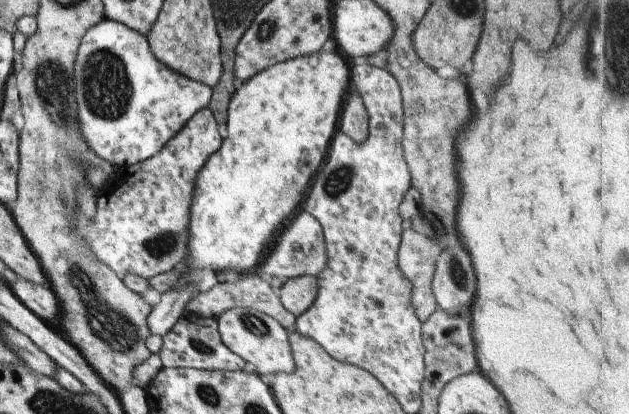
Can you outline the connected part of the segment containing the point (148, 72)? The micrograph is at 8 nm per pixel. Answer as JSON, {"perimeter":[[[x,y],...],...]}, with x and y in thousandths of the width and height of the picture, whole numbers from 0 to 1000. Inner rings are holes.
{"perimeter":[[[162,41],[151,60],[141,65],[132,82],[118,143],[116,196],[121,285],[124,314],[130,321],[130,333],[141,348],[143,360],[149,365],[151,374],[156,374],[169,391],[186,399],[186,403],[203,396],[210,401],[246,374],[250,365],[262,350],[262,343],[266,343],[270,331],[275,331],[312,268],[329,261],[335,225],[335,213],[324,200],[307,196],[293,181],[285,181],[280,171],[270,169],[266,159],[261,159],[259,152],[253,150],[243,128],[240,128],[240,116],[229,85],[224,85],[221,77],[216,77],[213,70],[188,51],[167,41]]]}

